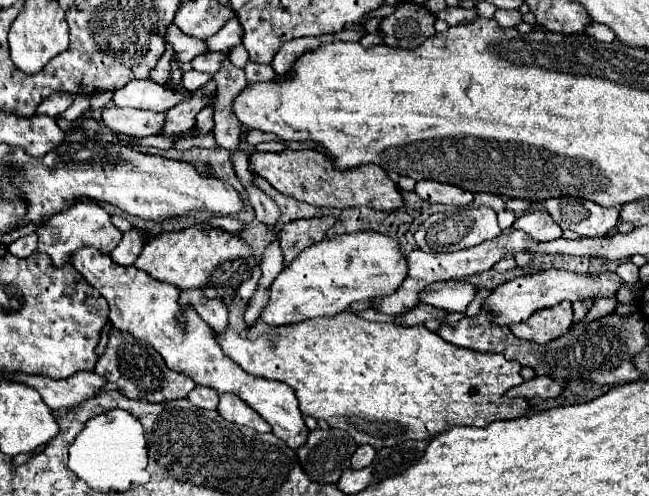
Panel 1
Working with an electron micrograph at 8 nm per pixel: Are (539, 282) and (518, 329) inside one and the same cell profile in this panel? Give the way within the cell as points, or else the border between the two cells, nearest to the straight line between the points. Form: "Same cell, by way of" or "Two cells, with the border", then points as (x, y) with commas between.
Two cells, with the border (509, 326), (512, 323), (527, 321), (534, 311), (553, 307), (565, 300), (573, 302)

